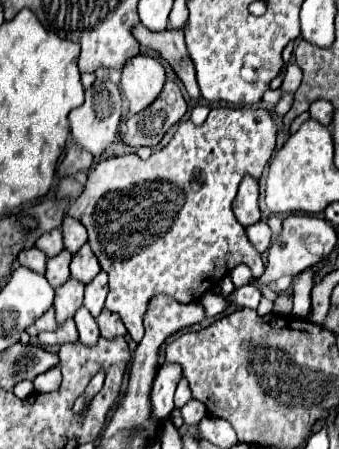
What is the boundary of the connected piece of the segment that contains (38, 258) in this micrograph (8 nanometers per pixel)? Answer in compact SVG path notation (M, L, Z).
M29 248L29 250L23 250L19 254L19 264L37 272L37 274L43 274L45 272L45 262L47 262L47 256L39 250L39 248Z

